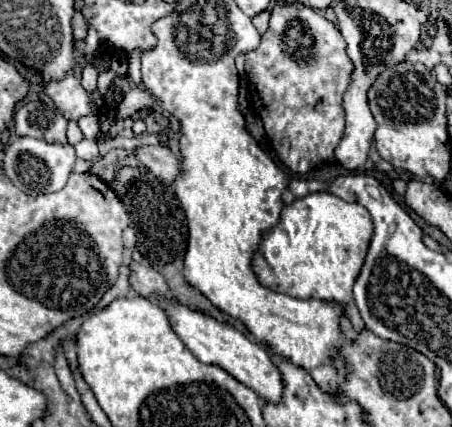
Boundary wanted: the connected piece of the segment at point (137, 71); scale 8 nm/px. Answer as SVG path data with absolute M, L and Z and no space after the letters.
M135 49L131 51L131 57L129 57L129 77L135 81L135 83L141 83L141 51Z

